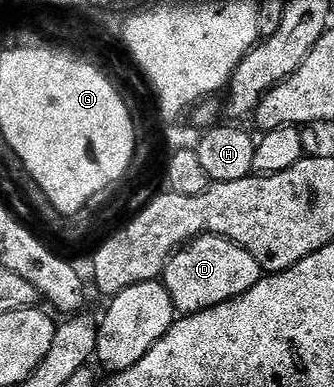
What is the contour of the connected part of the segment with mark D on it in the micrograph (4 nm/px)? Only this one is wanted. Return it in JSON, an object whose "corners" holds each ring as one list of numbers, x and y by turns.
{"corners":[[203,235,171,257,160,280,166,286,168,295,172,295,175,310,189,315,244,295,244,291,251,289,263,275,256,259,252,259,248,251,223,237]]}

